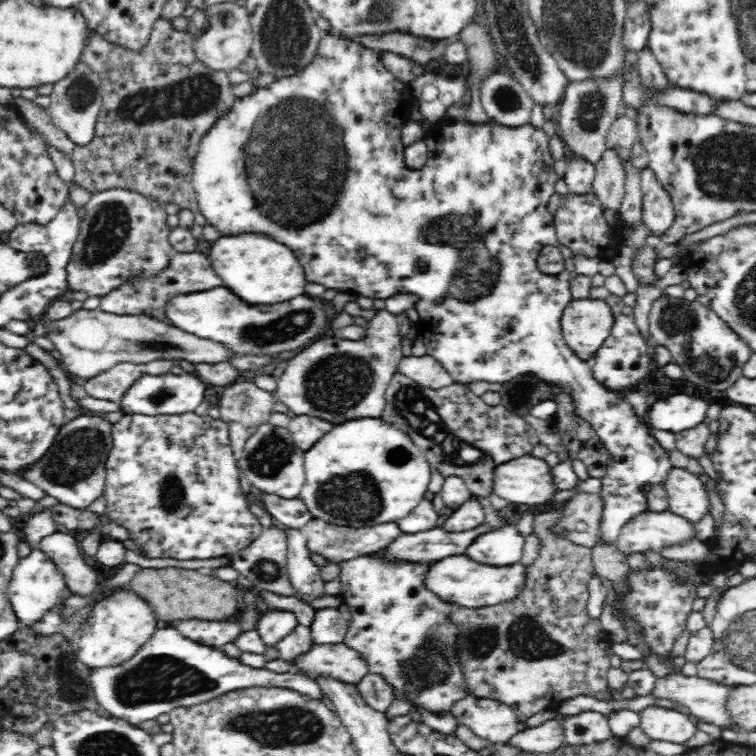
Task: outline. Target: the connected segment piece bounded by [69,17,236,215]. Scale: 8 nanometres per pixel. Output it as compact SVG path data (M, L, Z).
M162 17L154 21L146 44L143 44L139 49L122 46L120 43L108 40L103 34L88 30L85 34L85 43L80 51L79 58L80 61L86 62L101 80L104 97L102 98L102 108L96 119L92 138L86 144L75 144L69 155L75 170L73 181L76 186L94 193L110 189L122 189L128 192L136 192L147 199L156 200L160 204L173 202L178 205L178 209L192 210L194 215L196 212L200 212L198 202L196 202L196 194L192 192L191 174L193 173L193 168L191 167L191 161L197 151L197 144L201 136L210 128L211 124L214 124L214 121L219 116L222 116L223 112L226 112L227 108L230 108L236 98L232 92L232 84L230 84L227 74L210 71L203 68L199 63L195 63L195 58L191 54L191 34L187 31L177 31L172 27L168 19Z

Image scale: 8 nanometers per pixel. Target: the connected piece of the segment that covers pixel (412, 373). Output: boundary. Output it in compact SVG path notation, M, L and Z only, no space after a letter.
M430 355L405 357L398 371L428 388L444 388L453 383L453 378L442 363Z

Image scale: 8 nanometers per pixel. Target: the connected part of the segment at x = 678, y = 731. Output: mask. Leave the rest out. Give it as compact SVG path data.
M646 707L640 712L640 727L654 740L685 743L696 734L697 723L689 715L665 707Z

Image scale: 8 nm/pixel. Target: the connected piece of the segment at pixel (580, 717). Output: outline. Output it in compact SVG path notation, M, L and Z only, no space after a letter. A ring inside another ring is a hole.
M584 711L567 716L561 727L563 746L600 744L613 736L609 721L596 711Z

